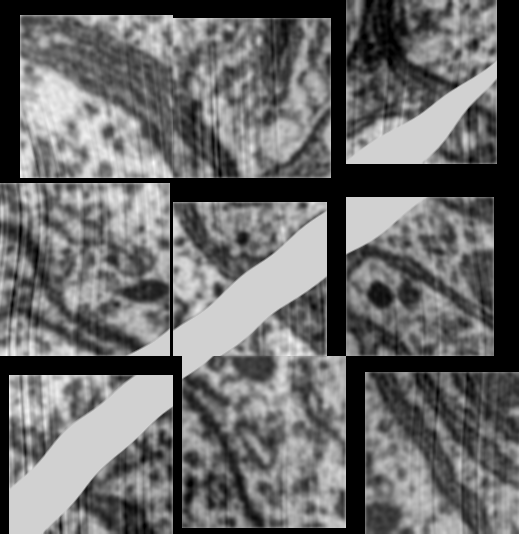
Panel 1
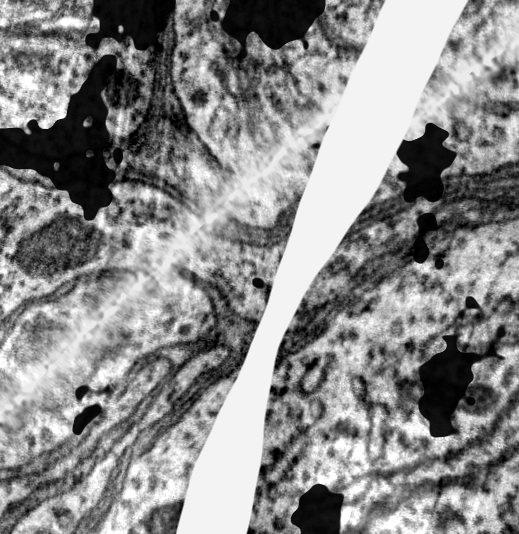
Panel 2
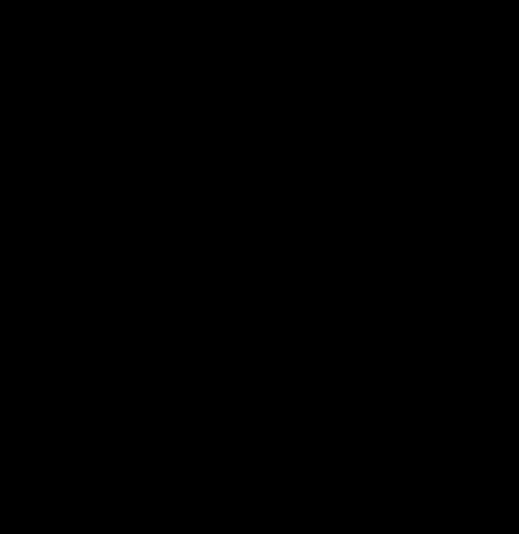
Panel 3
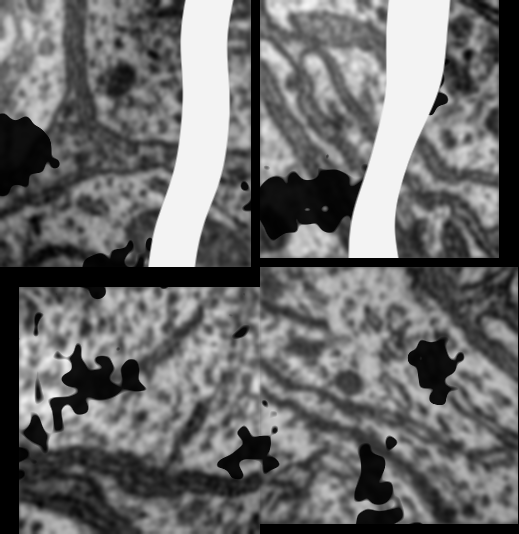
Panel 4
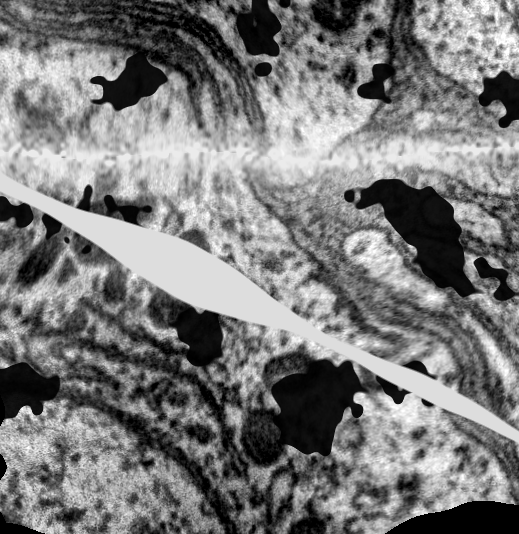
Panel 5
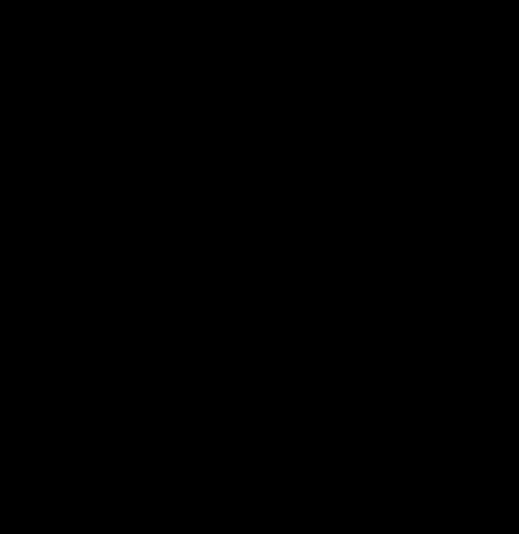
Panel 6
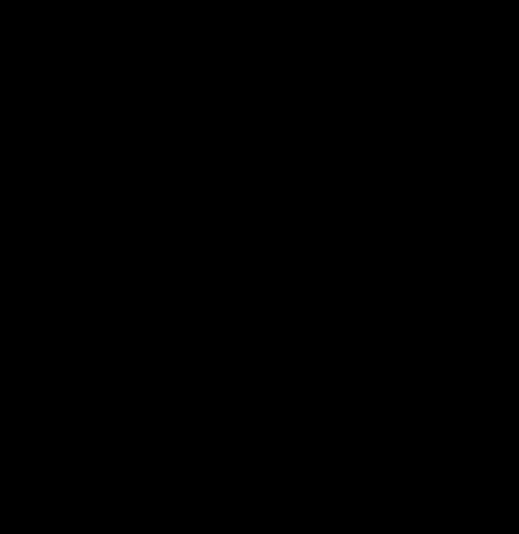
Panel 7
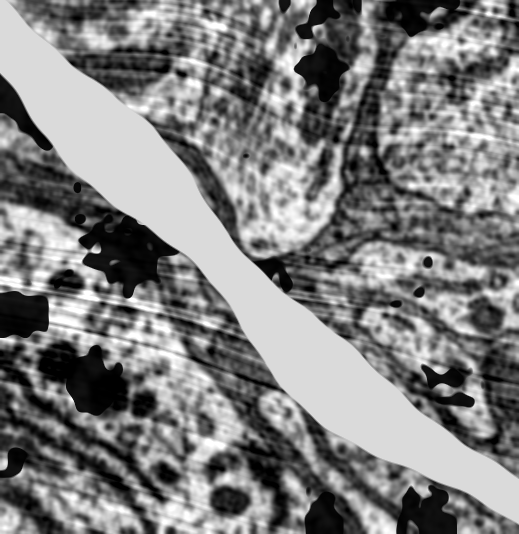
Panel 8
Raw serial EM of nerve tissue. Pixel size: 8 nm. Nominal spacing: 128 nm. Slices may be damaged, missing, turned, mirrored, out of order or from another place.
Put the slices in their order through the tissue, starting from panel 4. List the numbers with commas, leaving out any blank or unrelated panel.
4, 2, 1, 8, 5

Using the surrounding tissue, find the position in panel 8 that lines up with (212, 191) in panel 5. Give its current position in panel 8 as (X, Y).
(148, 327)

